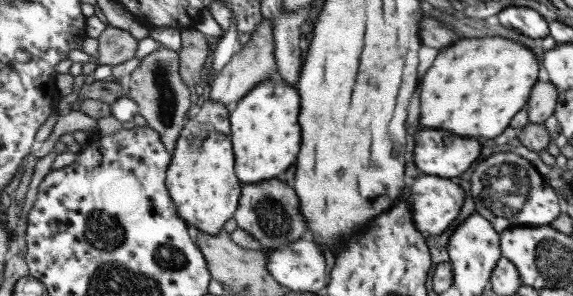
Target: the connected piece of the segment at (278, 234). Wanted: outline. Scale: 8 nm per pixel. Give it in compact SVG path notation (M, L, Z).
M278 177L262 180L259 183L244 183L240 206L234 218L238 227L249 232L257 242L261 243L261 250L267 252L301 239L301 235L309 230L305 225L304 216L300 213L299 196L287 182L279 180Z

